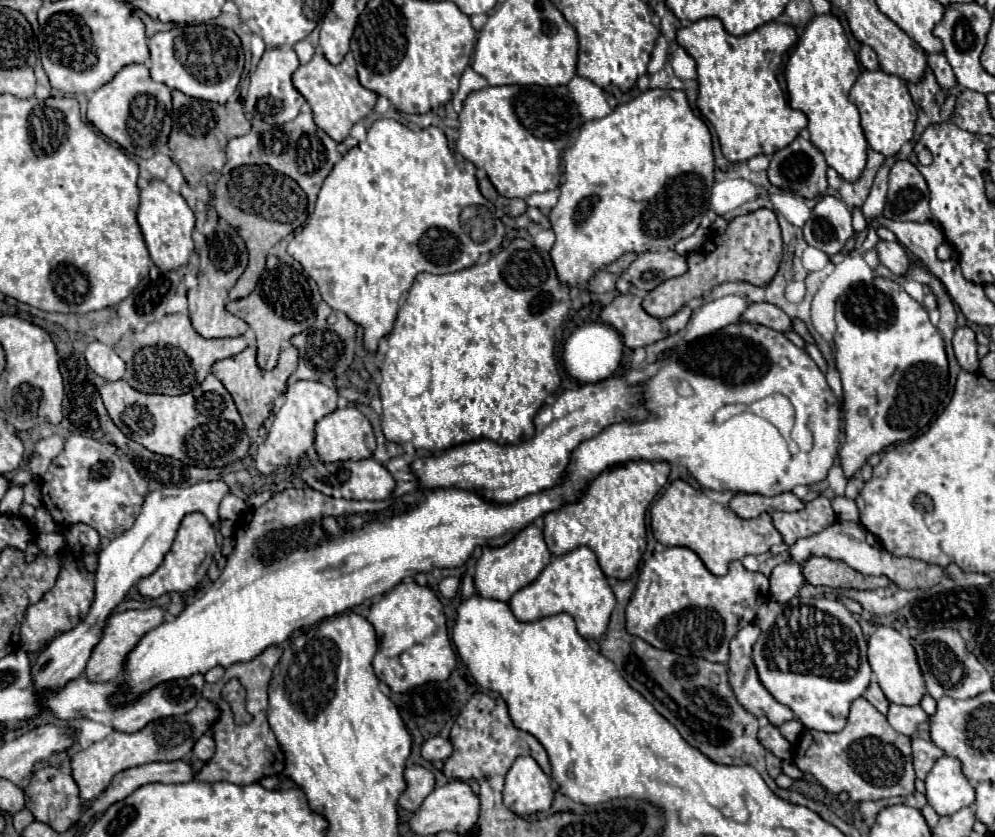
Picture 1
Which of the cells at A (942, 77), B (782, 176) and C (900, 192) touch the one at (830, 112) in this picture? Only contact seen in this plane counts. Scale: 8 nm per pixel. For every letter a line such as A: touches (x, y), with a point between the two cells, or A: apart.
A: apart
B: touches (819, 151)
C: apart

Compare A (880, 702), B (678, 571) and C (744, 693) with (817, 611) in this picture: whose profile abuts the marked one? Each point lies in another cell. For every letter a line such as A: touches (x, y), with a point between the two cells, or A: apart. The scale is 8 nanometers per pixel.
A: touches (867, 687)
B: touches (758, 609)
C: touches (759, 678)

